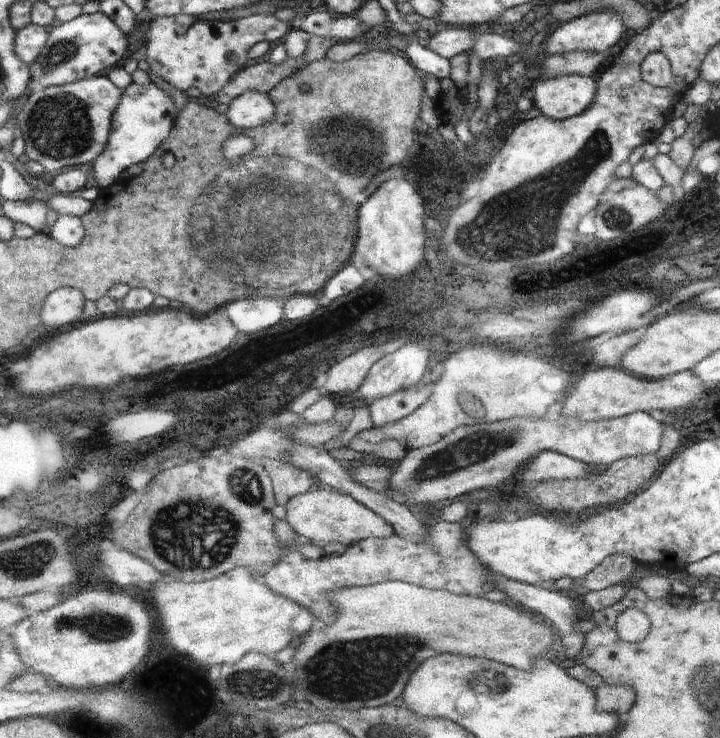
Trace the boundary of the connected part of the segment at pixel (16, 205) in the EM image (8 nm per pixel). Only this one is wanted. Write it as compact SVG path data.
M4 198L2 203L6 216L17 223L26 223L35 228L38 233L46 230L50 206L43 201L33 200L30 204L24 201L11 201Z

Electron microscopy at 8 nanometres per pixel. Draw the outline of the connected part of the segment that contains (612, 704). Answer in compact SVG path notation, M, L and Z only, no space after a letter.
M603 683L595 688L597 709L602 712L614 713L622 718L632 708L635 696L627 685L609 685Z

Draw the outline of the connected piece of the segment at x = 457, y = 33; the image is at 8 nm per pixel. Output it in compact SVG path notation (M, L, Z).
M448 28L446 32L438 32L436 36L427 36L423 42L434 54L450 60L461 52L469 51L478 35L473 28Z

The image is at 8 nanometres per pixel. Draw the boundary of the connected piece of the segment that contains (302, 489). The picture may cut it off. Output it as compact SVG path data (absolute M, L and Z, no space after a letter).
M261 458L258 462L271 477L276 503L285 505L294 495L301 495L317 486L315 478L308 472L284 463L282 460Z

